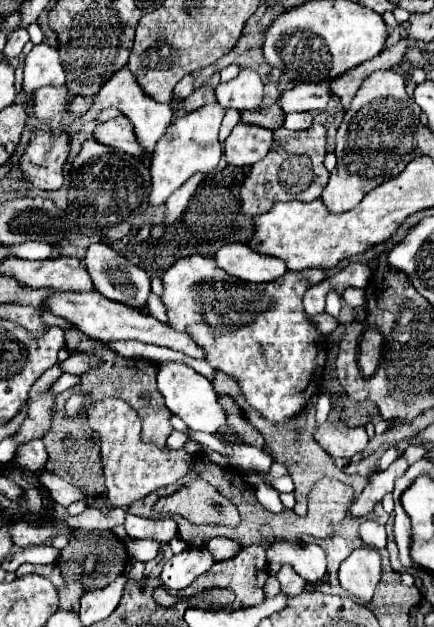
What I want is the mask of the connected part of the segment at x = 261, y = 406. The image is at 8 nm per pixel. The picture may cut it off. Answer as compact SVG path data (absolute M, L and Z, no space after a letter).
M186 256L174 262L162 274L162 304L166 306L168 326L178 332L186 332L204 350L204 358L212 368L222 370L238 382L246 402L256 408L262 418L266 418L274 426L282 426L304 410L322 382L318 356L326 350L324 336L314 324L306 320L302 308L302 296L308 286L322 280L324 272L320 268L306 268L300 272L288 270L274 282L252 284L230 278L226 272L214 266L214 260L210 256Z

